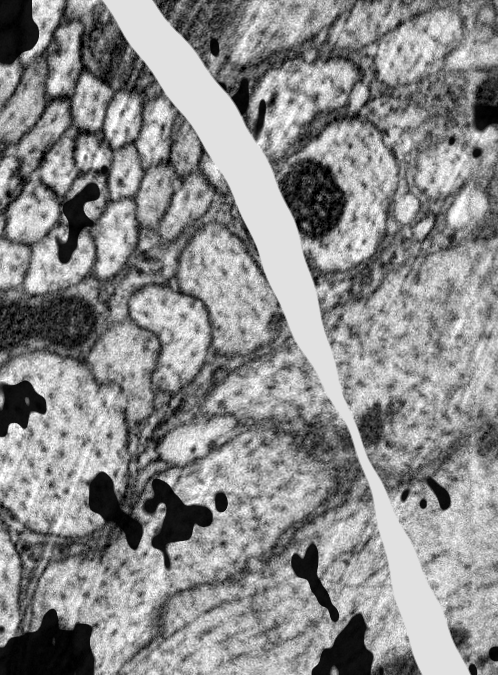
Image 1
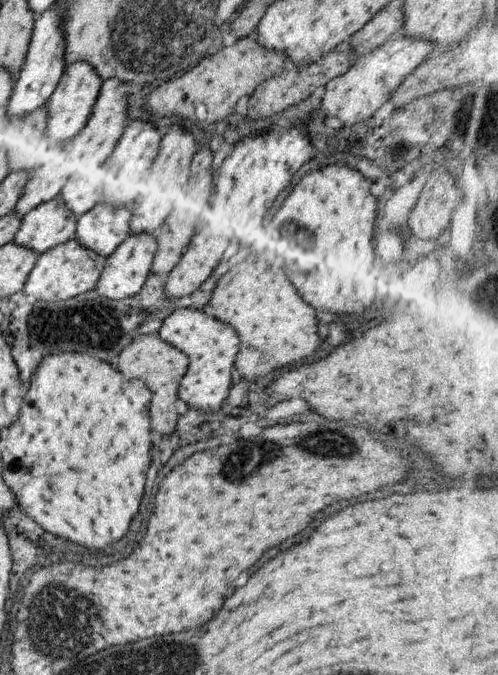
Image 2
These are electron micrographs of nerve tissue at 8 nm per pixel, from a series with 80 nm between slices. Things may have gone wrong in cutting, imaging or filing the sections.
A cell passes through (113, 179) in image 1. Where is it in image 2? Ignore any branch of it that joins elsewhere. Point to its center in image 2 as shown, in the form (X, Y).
(148, 213)

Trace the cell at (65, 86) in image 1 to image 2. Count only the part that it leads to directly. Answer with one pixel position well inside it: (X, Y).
(70, 104)

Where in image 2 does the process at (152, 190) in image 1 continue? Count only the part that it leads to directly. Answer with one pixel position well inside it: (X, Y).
(172, 238)

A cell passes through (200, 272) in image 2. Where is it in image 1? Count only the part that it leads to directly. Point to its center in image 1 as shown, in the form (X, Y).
(197, 192)

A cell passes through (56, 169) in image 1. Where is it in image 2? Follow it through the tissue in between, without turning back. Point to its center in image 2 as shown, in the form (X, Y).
(83, 190)

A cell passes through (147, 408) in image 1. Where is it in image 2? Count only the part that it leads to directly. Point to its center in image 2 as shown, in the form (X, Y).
(146, 357)

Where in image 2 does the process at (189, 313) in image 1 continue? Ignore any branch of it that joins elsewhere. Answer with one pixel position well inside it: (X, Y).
(211, 347)

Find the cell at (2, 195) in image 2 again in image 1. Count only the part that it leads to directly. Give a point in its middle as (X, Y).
(6, 183)

